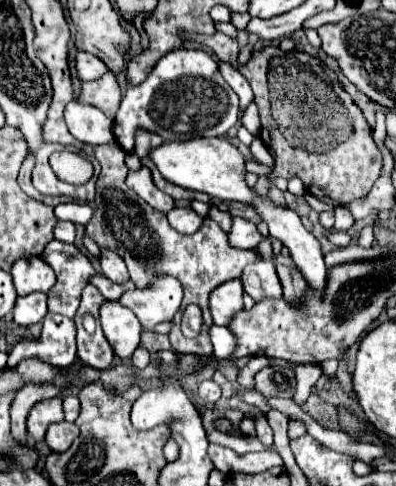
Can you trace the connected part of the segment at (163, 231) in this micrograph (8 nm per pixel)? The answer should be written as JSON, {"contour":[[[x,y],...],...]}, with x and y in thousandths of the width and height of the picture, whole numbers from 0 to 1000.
{"contour":[[[298,292],[258,296],[247,305],[227,305],[227,296],[212,296],[212,305],[202,309],[222,321],[237,321],[258,342],[258,354],[247,362],[242,412],[222,416],[237,440],[232,440],[232,453],[217,461],[217,481],[232,486],[253,510],[283,510],[298,523],[308,523],[328,560],[328,576],[338,576],[348,593],[369,593],[369,584],[379,584],[379,576],[399,560],[419,560],[455,576],[455,584],[465,588],[465,617],[449,642],[455,650],[439,654],[429,704],[434,704],[434,716],[500,716],[500,704],[485,695],[470,695],[455,679],[460,638],[480,621],[500,621],[515,646],[515,675],[505,679],[505,687],[525,687],[525,675],[535,671],[535,650],[525,638],[530,601],[571,576],[606,572],[616,547],[646,535],[646,519],[586,510],[576,502],[571,477],[530,449],[515,453],[510,469],[495,481],[475,486],[475,481],[444,477],[424,461],[424,449],[414,436],[379,428],[354,403],[343,403],[338,395],[328,395],[328,387],[318,387],[313,379],[313,366],[323,354],[318,333],[313,333],[318,313],[298,300]]]}

